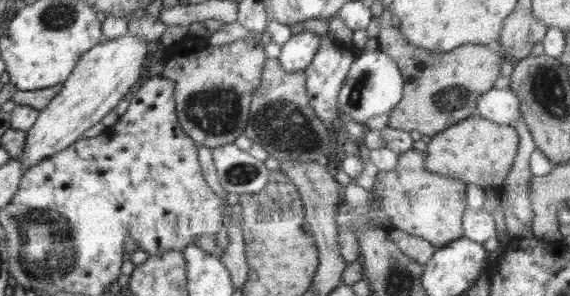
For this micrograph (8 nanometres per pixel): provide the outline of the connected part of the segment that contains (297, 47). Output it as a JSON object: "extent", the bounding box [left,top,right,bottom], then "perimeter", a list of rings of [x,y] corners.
{"extent":[277,32,321,73],"perimeter":[[[311,32],[293,35],[281,46],[281,53],[277,58],[282,70],[288,73],[306,70],[316,57],[321,43],[321,37]]]}

